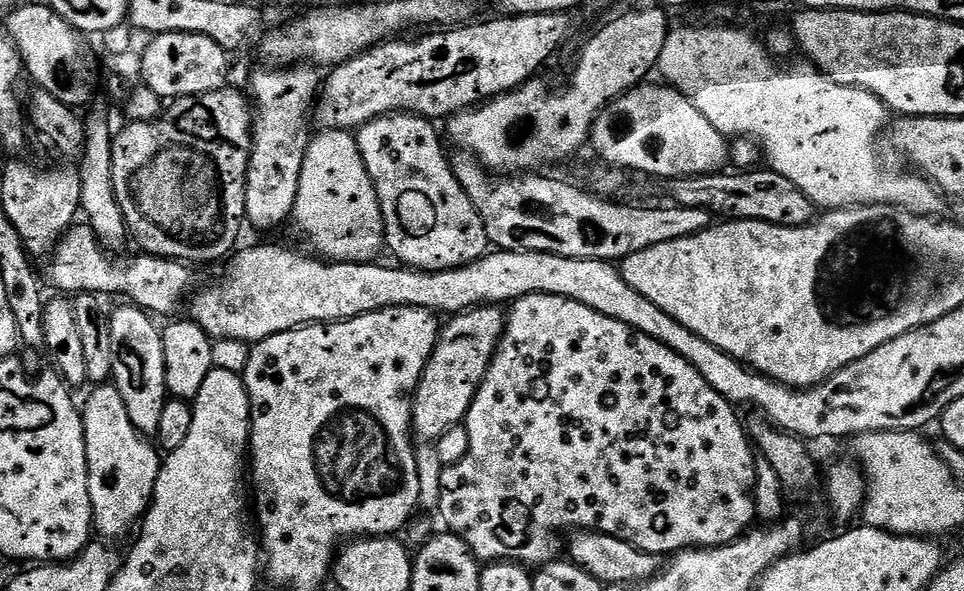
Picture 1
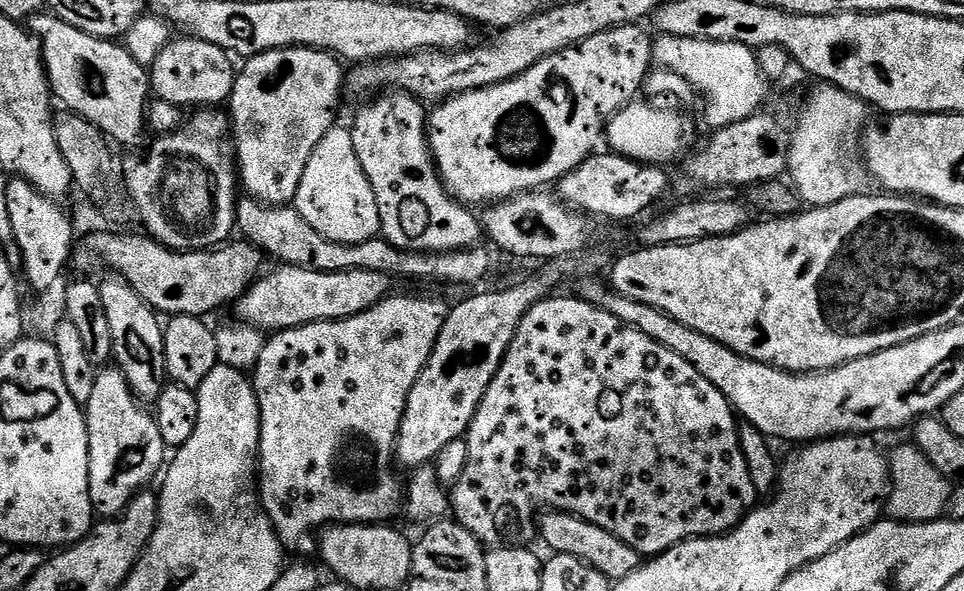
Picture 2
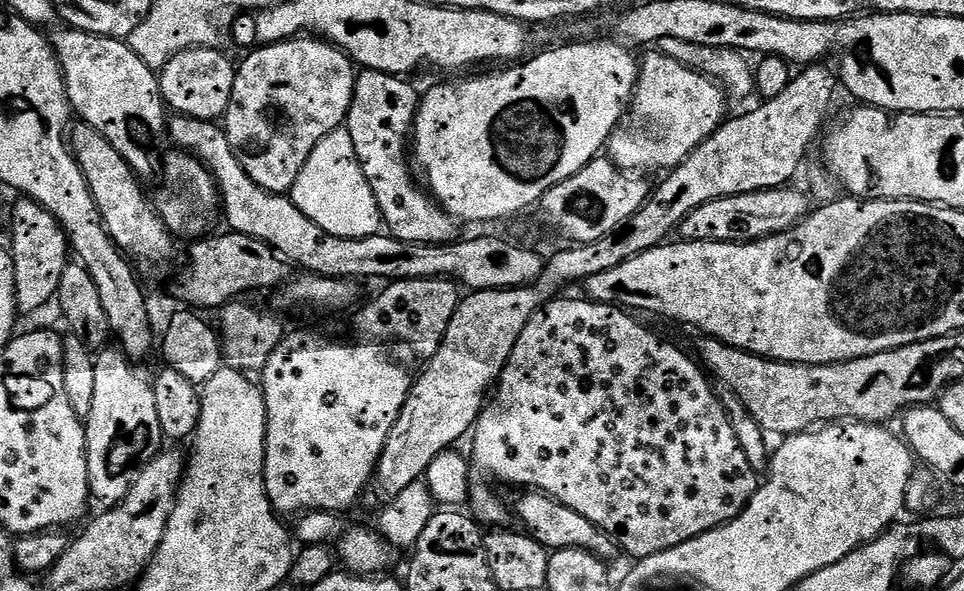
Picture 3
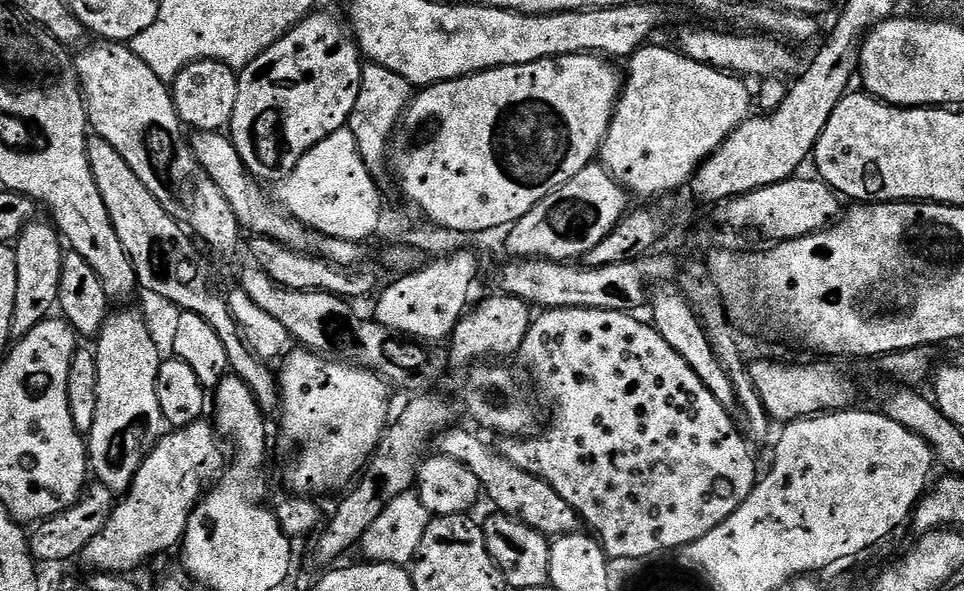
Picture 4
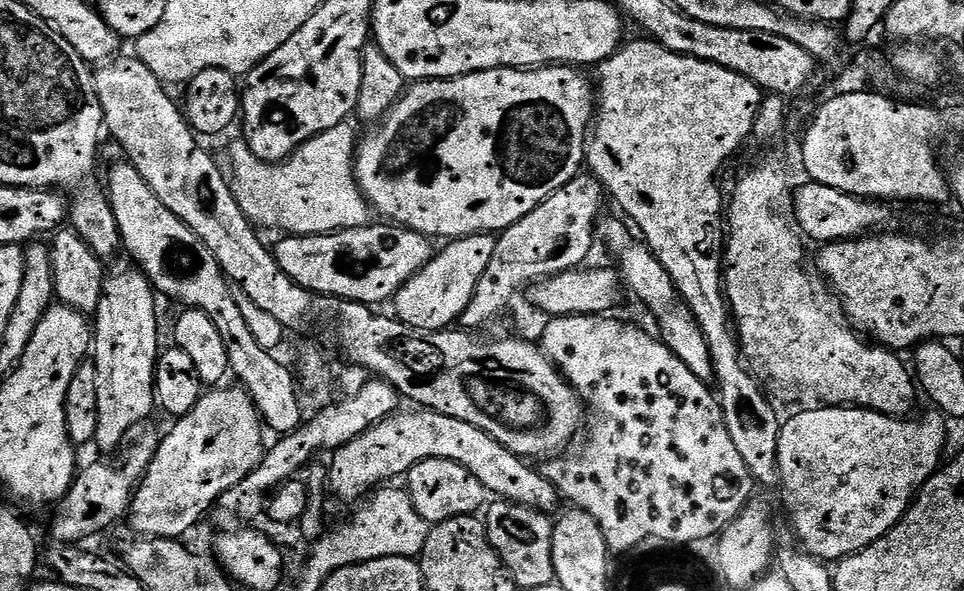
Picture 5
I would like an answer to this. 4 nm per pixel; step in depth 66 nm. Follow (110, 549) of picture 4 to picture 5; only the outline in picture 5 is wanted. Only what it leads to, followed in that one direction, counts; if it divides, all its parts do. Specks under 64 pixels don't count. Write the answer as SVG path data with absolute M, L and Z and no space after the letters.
M220 386L201 395L199 402L190 410L190 414L179 417L176 424L160 437L160 445L153 461L150 462L140 484L132 498L130 519L133 533L141 537L157 536L167 540L184 538L184 535L203 518L213 511L213 505L222 494L242 482L248 474L263 461L265 425L260 411L251 396L239 386Z

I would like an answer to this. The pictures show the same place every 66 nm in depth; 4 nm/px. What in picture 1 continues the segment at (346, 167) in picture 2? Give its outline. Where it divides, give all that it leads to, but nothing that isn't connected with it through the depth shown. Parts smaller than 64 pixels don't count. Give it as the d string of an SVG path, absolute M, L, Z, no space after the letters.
M324 130L321 136L311 141L308 153L302 162L302 174L298 182L298 198L294 220L300 223L302 231L308 235L308 240L321 252L321 257L332 262L351 262L353 264L367 264L375 261L376 256L385 247L384 223L382 210L378 202L378 194L368 177L366 166L360 157L356 145L356 137L348 130Z

